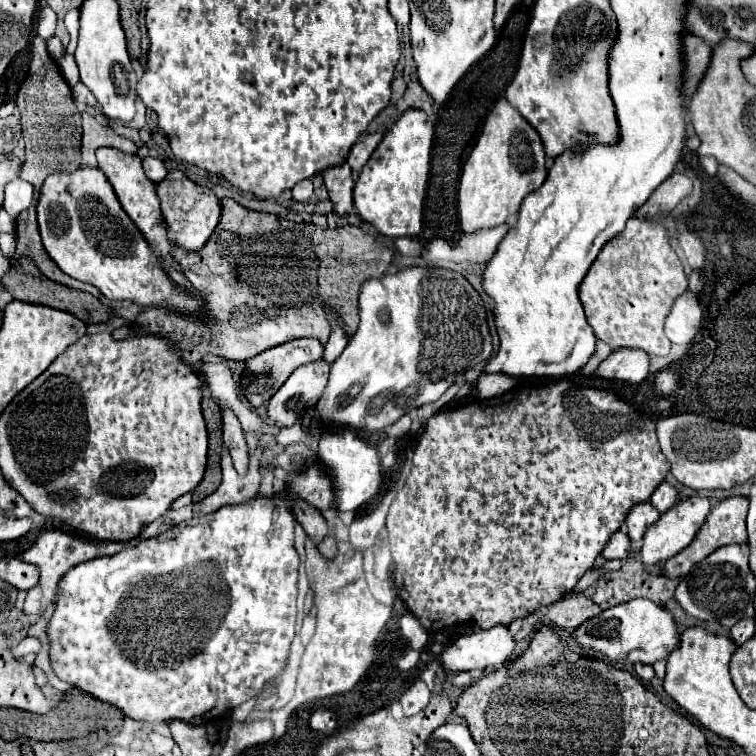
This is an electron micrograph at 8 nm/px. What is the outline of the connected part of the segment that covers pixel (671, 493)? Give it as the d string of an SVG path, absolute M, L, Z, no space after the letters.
M661 482L657 486L657 490L651 494L649 502L663 514L663 512L667 512L669 508L673 508L677 504L677 490L671 484Z

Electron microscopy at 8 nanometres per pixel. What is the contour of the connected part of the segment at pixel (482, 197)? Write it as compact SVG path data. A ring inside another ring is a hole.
M499 98L461 170L457 202L463 232L473 234L477 230L505 224L511 214L519 212L523 198L535 192L545 178L545 154L539 134L535 134L535 130L531 130L531 126L507 106L505 98Z

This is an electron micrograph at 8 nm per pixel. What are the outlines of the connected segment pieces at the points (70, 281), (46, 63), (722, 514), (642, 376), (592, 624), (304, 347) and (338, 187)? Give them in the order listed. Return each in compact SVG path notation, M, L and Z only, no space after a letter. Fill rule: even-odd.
M25 210L17 216L17 252L15 252L15 256L31 258L35 262L35 266L39 268L39 272L57 284L63 284L63 286L69 286L75 290L83 290L83 292L89 292L89 294L101 298L101 292L95 286L83 284L83 282L63 274L55 266L55 262L51 262L51 258L47 258L47 252L43 250L43 244L39 238L39 228L35 222L35 210L29 210L29 212Z
M43 38L33 40L33 58L29 76L17 92L17 108L21 112L23 140L25 140L25 164L19 176L33 184L35 200L43 180L53 172L75 172L81 166L79 138L81 138L81 114L73 104L71 88L63 80L57 62L49 56Z
M731 496L727 500L721 500L713 506L711 514L707 516L707 522L703 524L703 530L699 530L697 538L693 538L691 546L683 548L681 554L677 554L675 558L669 558L663 566L661 566L661 572L667 576L667 578L679 578L679 576L685 576L689 574L689 570L693 568L693 564L701 562L703 558L707 558L711 552L715 552L717 548L725 546L725 544L745 544L747 542L747 530L745 530L745 516L747 516L747 498L743 496Z
M615 350L597 370L599 378L643 384L649 378L649 356L643 350Z
M635 598L627 604L619 604L601 612L587 624L579 626L579 630L575 630L575 640L585 648L603 652L609 662L617 666L635 662L655 664L657 660L667 660L669 654L677 650L681 642L673 614L647 598Z
M303 338L303 340L291 340L291 342L285 342L281 346L275 346L259 356L255 356L253 360L247 362L247 368L245 368L245 374L241 378L241 388L243 388L243 394L247 396L247 400L259 408L263 406L265 402L269 402L273 398L273 394L285 384L285 380L289 378L289 374L303 366L303 364L309 364L313 360L321 360L323 358L323 344L317 340L317 338Z
M347 164L337 168L329 168L323 172L325 186L329 190L329 198L339 216L347 216L353 212L353 172Z

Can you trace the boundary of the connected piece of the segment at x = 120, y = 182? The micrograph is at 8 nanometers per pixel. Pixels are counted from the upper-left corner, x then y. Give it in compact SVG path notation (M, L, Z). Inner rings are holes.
M99 148L97 150L97 162L99 162L99 168L103 170L103 174L107 176L107 180L111 182L119 204L123 206L127 216L135 222L135 226L139 228L139 232L143 234L143 238L147 240L147 244L151 246L155 256L159 256L159 258L169 256L171 244L167 238L167 228L165 228L161 206L159 206L157 186L153 180L149 180L145 176L143 166L141 166L141 158L135 154L125 154L125 152L115 150L115 148Z

